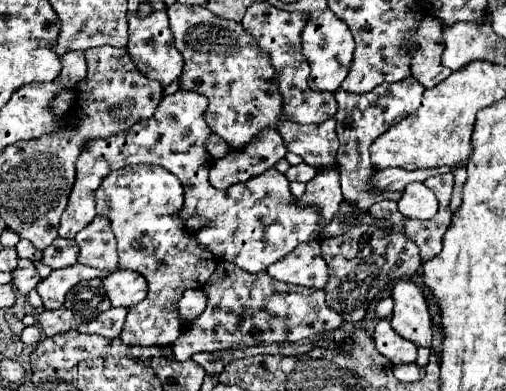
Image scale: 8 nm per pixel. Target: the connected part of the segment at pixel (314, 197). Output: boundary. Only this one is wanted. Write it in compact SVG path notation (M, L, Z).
M336 168L322 170L314 176L314 180L306 186L306 192L296 198L298 206L312 206L322 214L322 226L328 224L340 210L342 202L342 192L340 192L340 176Z

